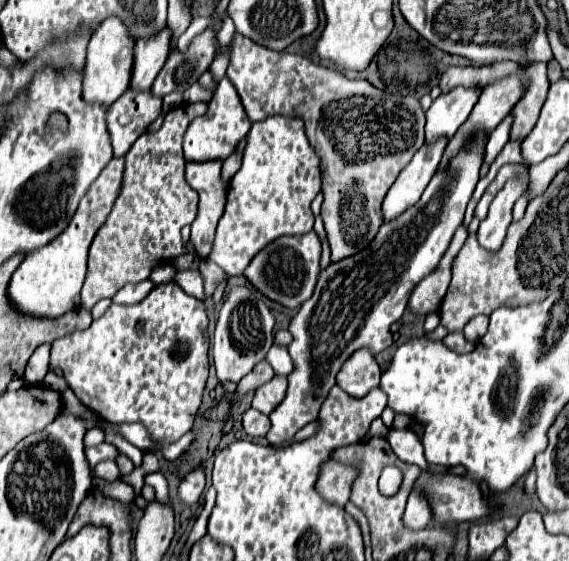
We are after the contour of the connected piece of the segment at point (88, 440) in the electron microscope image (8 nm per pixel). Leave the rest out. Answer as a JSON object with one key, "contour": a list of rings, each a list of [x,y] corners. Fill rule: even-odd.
{"contour":[[[98,427],[88,429],[86,435],[84,435],[84,445],[86,445],[86,447],[90,447],[90,445],[100,445],[102,441],[104,441],[104,431],[98,429]]]}

